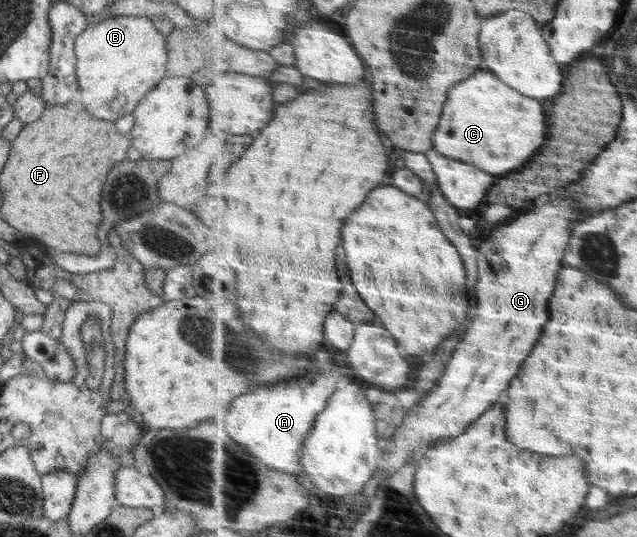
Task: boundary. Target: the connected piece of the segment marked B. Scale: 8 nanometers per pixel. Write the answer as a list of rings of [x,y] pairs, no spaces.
[[[103,16],[100,19],[91,20],[90,25],[83,33],[74,39],[74,52],[76,55],[76,78],[80,89],[82,106],[97,119],[103,121],[115,121],[123,117],[125,113],[131,113],[143,95],[151,91],[159,83],[167,72],[167,45],[166,36],[161,34],[158,26],[147,17],[135,16]]]

